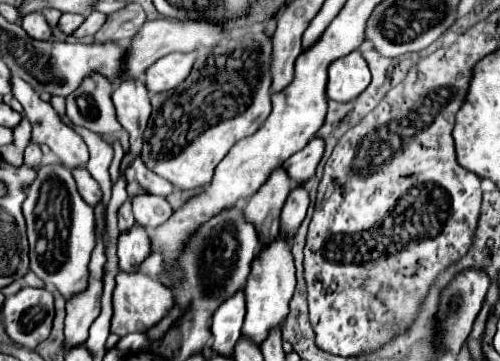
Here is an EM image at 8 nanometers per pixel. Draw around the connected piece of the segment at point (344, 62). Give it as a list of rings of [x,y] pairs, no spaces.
[[[355,50],[329,66],[327,98],[335,102],[351,102],[371,82],[371,72],[365,58]]]

